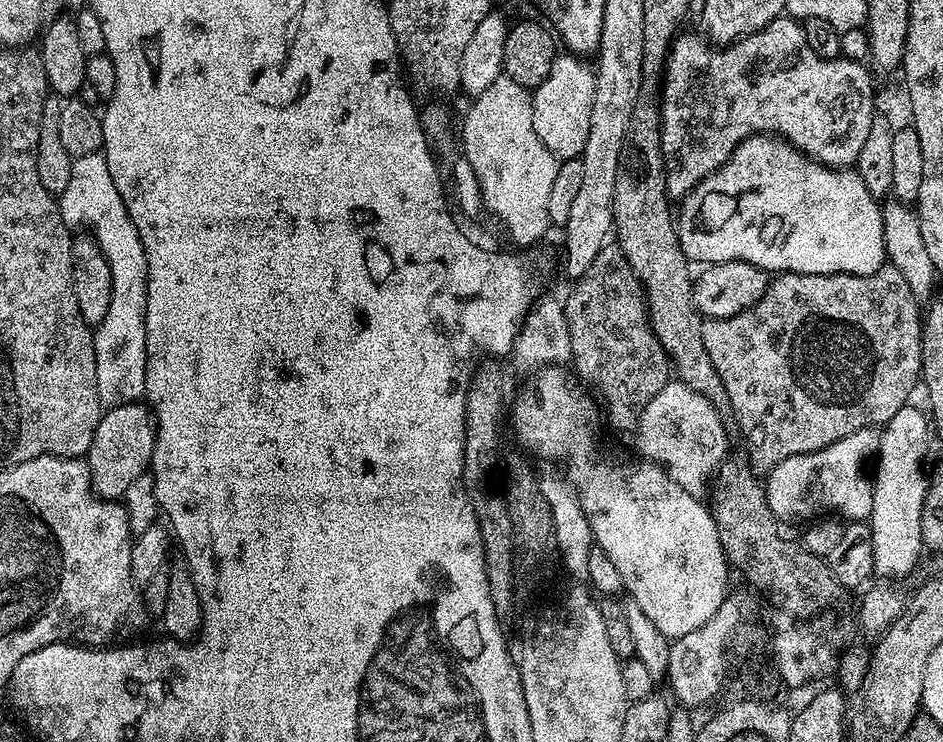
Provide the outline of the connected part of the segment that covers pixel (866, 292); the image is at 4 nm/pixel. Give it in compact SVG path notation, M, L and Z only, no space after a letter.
M885 266L874 270L874 274L859 276L858 274L798 274L797 272L782 272L773 275L768 282L768 289L749 308L734 314L730 318L717 320L705 319L702 326L702 342L706 345L706 354L710 354L710 362L714 370L718 370L718 378L722 378L722 386L728 395L727 407L732 408L736 415L736 424L748 443L746 459L755 476L767 478L786 458L794 454L804 454L820 450L842 438L854 434L862 428L883 426L887 424L904 404L913 399L912 391L916 384L921 383L920 359L922 358L922 342L920 341L920 325L922 323L922 308L911 293L906 279L896 268Z

